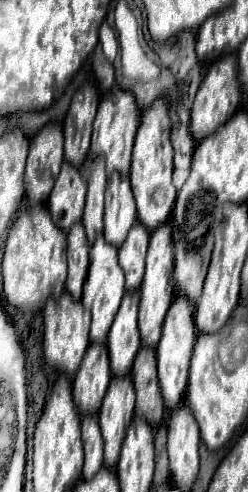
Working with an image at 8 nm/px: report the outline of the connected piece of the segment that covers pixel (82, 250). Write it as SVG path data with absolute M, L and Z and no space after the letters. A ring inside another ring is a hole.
M75 224L67 234L69 246L67 246L67 262L69 262L69 276L65 290L75 296L75 300L81 300L83 282L87 278L87 266L89 266L89 244L87 236L81 224Z

